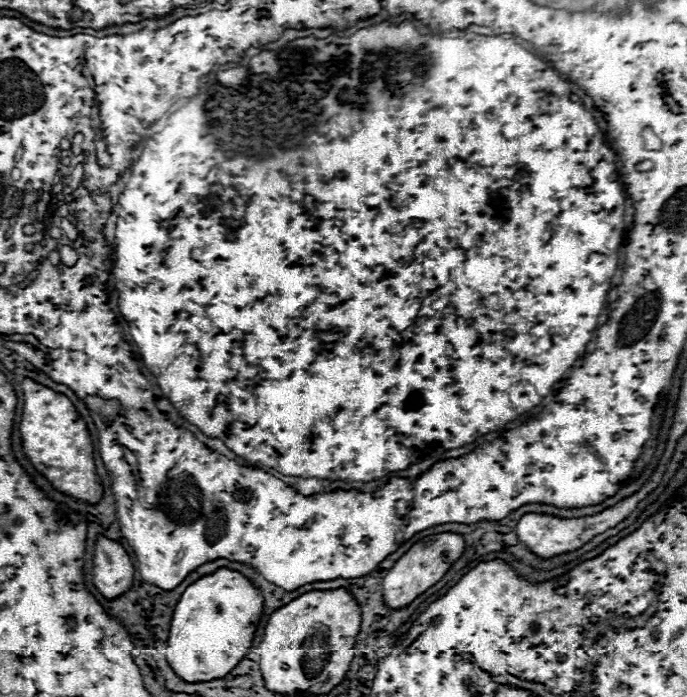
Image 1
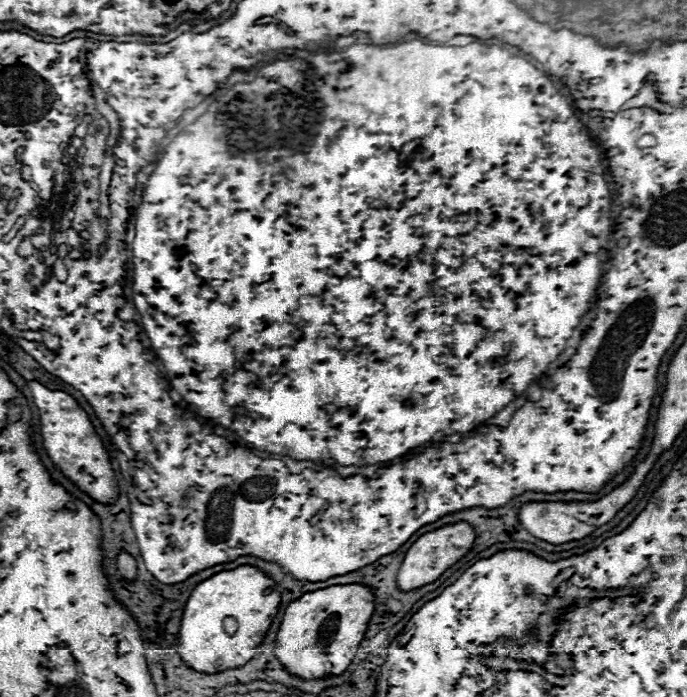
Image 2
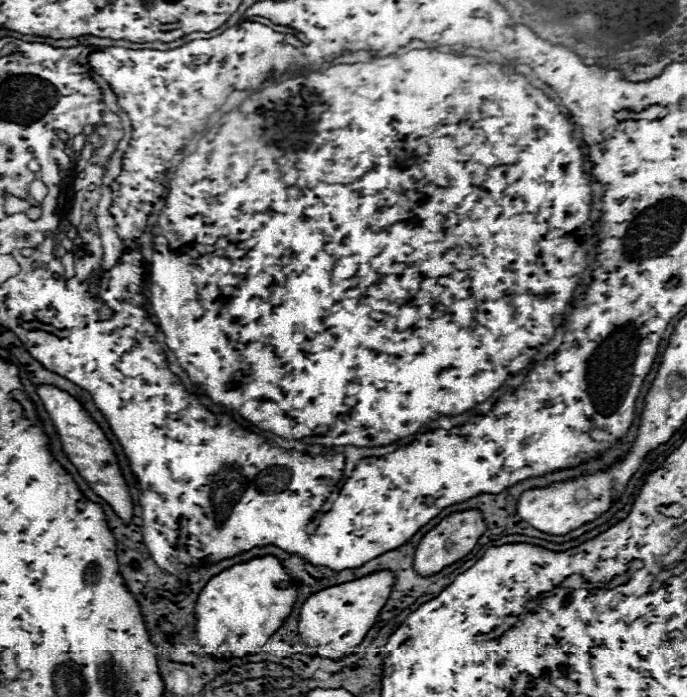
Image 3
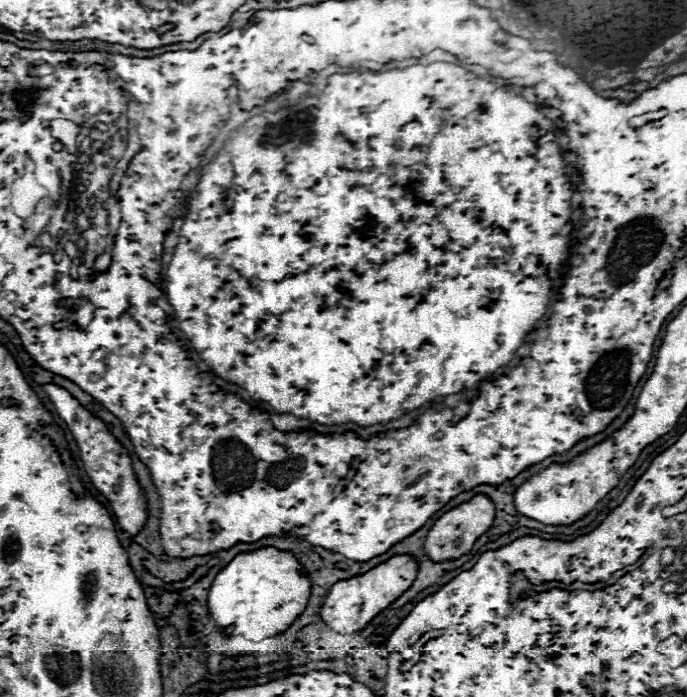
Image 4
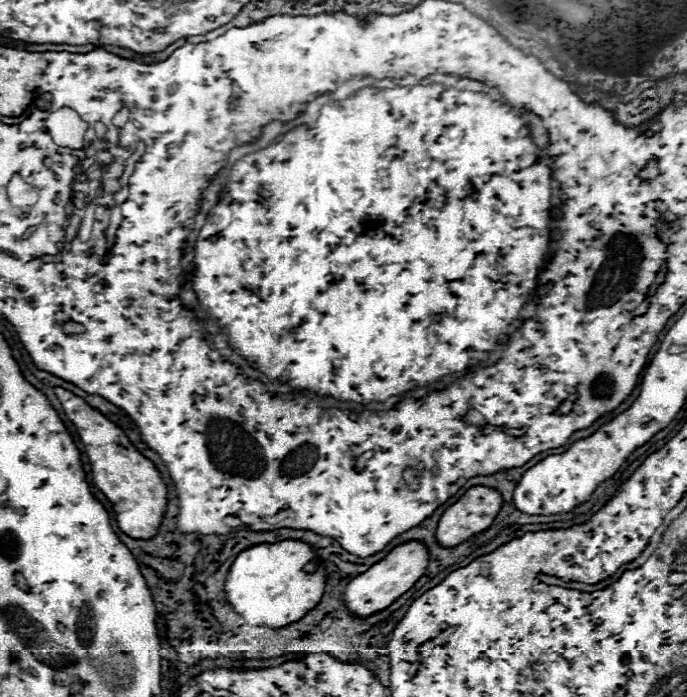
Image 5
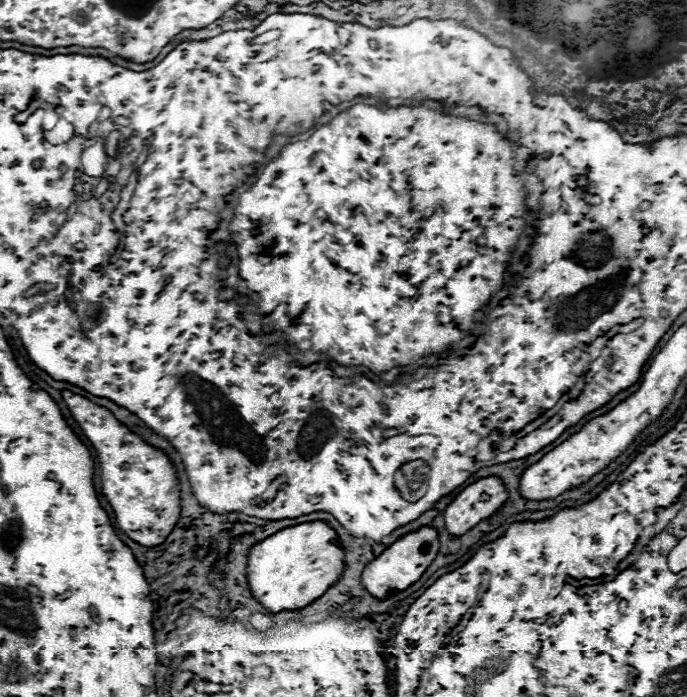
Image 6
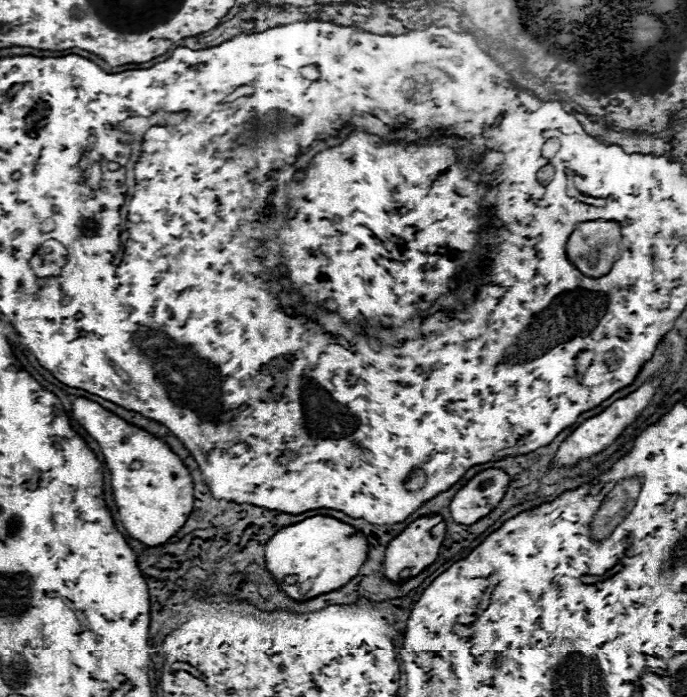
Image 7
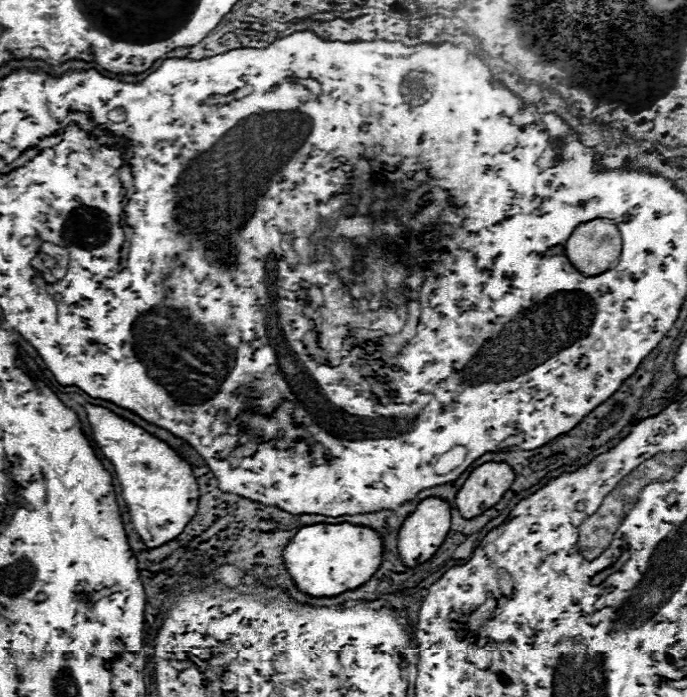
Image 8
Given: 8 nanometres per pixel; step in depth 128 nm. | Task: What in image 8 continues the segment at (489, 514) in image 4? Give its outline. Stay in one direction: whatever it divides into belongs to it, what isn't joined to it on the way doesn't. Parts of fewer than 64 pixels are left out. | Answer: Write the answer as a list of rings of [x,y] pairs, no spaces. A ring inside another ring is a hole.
[[[486,462],[472,470],[460,492],[456,508],[462,516],[480,516],[492,508],[514,482],[514,470],[506,462]]]

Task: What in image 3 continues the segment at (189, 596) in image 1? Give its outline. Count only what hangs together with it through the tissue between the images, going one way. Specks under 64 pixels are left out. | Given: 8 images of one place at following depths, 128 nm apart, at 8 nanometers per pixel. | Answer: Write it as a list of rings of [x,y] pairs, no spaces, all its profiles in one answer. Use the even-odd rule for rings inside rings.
[[[254,558],[216,574],[196,598],[196,646],[202,656],[208,652],[216,660],[244,658],[258,652],[260,646],[282,626],[296,602],[296,588],[284,566],[274,558]]]

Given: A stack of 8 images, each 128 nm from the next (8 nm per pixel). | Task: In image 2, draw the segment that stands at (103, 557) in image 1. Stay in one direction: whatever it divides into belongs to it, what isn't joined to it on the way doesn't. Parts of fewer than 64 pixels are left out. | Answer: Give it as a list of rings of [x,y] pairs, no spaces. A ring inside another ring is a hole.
[[[121,550],[117,557],[116,568],[118,568],[118,574],[124,582],[134,582],[136,580],[136,561],[124,550]]]

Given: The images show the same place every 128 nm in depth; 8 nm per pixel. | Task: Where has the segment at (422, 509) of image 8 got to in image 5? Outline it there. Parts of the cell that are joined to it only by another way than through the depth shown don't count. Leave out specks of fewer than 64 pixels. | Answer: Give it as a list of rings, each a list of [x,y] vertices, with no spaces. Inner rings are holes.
[[[406,542],[396,546],[384,560],[368,568],[364,574],[352,578],[344,588],[346,610],[356,618],[368,618],[374,612],[388,608],[396,598],[414,586],[414,582],[426,572],[428,566],[428,548],[422,542]]]

